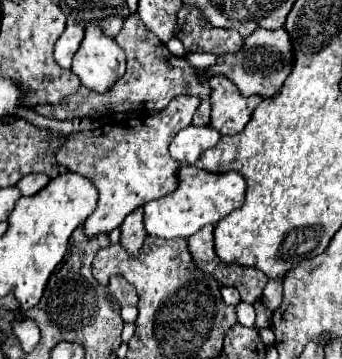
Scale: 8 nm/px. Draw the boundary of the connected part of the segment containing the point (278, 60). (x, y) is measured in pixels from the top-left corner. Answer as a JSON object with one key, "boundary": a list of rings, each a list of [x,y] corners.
{"boundary":[[[284,28],[278,30],[256,30],[254,34],[250,34],[248,38],[244,38],[244,46],[240,52],[236,54],[224,54],[218,58],[218,64],[204,70],[208,76],[214,74],[224,74],[228,76],[240,90],[242,96],[252,96],[258,94],[262,98],[270,98],[274,96],[284,80],[288,78],[290,70],[292,70],[292,44],[290,44],[290,36],[286,34]]]}

